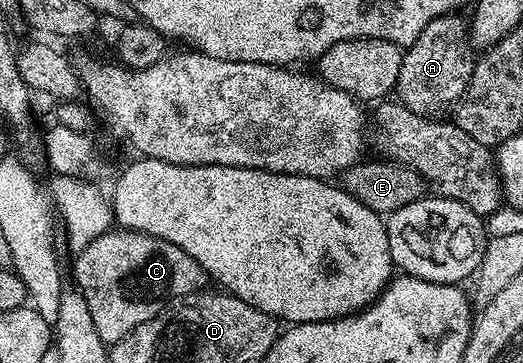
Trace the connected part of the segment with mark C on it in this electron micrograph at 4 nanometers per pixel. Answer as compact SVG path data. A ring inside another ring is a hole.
M122 227L103 233L87 247L80 249L76 255L72 283L77 291L83 294L87 310L91 310L95 330L99 330L99 338L103 338L107 346L120 342L124 336L135 331L138 324L155 318L178 298L202 291L204 284L201 283L206 283L207 280L199 262L195 262L191 254L187 254L187 250L179 250L175 242L167 242L159 236L152 236L147 232L133 232Z

